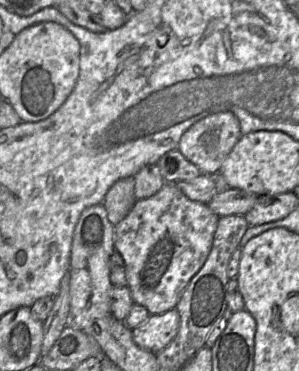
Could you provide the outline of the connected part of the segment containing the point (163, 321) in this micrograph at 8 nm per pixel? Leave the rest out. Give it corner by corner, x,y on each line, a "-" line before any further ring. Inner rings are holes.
174,308
163,314
153,314
132,329
132,338
140,348
153,353
164,349
176,336
180,325
179,312

